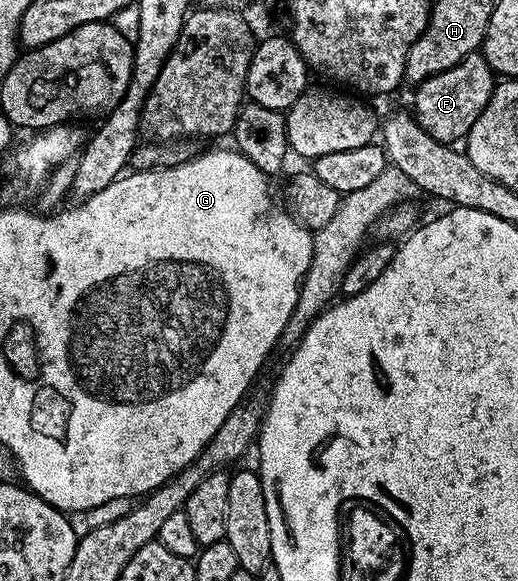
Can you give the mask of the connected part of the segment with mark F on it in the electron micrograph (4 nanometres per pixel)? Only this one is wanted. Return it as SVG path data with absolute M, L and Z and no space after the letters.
M484 55L465 56L455 66L442 72L433 72L417 88L413 96L411 112L417 124L439 143L452 145L464 141L469 128L475 126L475 118L487 106L495 87L495 73L485 61Z

